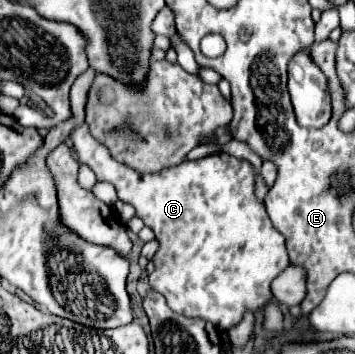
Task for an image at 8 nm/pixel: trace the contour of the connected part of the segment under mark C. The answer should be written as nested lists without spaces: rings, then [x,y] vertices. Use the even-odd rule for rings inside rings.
[[[86,125],[78,127],[70,139],[74,143],[78,161],[88,165],[96,173],[98,181],[112,183],[118,191],[118,199],[130,203],[136,209],[136,215],[154,231],[156,239],[160,241],[160,249],[152,259],[156,269],[150,275],[150,287],[166,295],[170,309],[186,317],[206,319],[224,331],[238,325],[246,311],[256,313],[272,299],[270,283],[288,267],[288,253],[284,247],[284,237],[272,227],[264,203],[254,193],[258,171],[256,167],[250,167],[246,159],[214,153],[196,161],[182,161],[180,165],[170,169],[166,167],[166,171],[150,175],[114,161],[106,147],[90,135]],[[188,295],[194,299],[194,303],[184,303]]]

